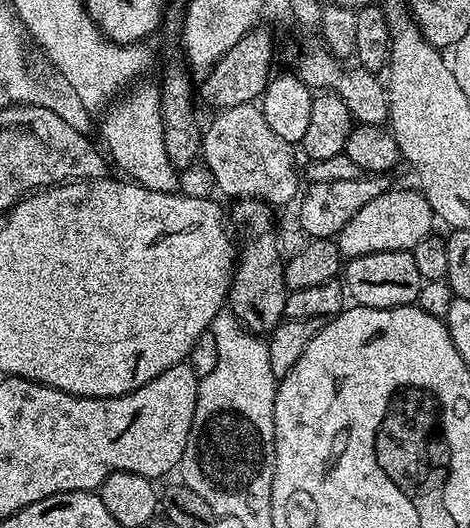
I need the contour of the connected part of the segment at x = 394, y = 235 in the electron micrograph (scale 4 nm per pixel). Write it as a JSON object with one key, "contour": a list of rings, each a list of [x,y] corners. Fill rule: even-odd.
{"contour":[[[385,190],[376,200],[364,204],[344,228],[336,235],[338,250],[343,259],[368,256],[372,252],[396,252],[397,250],[414,251],[420,240],[427,238],[435,229],[436,215],[428,200],[417,190]]]}

